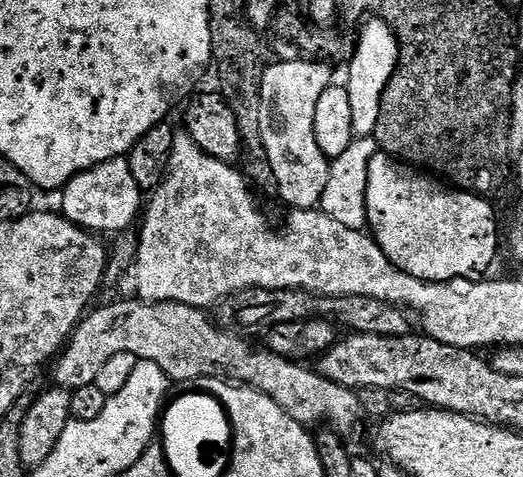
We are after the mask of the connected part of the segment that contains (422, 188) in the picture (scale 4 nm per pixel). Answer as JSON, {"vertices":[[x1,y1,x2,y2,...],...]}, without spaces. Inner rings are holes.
{"vertices":[[375,151,366,171,366,222,374,241,404,274,428,282,482,278,500,252,500,232,489,199,455,190,425,171]]}

